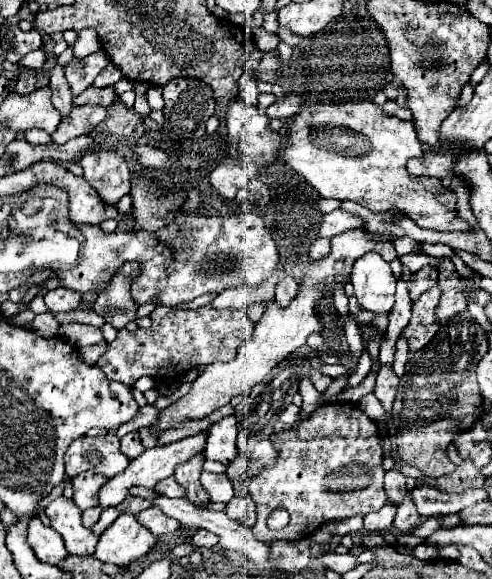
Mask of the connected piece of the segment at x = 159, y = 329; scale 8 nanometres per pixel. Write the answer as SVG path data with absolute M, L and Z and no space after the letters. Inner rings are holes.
M157 306L151 312L151 320L153 324L147 330L119 330L117 338L97 360L97 366L109 380L133 386L141 376L151 376L163 386L173 384L191 368L235 358L237 348L247 342L255 330L255 322L249 318L247 310L213 310L209 306L197 310L175 310Z

